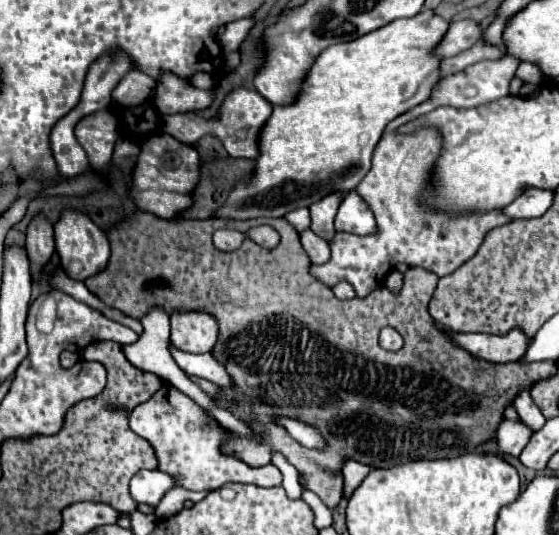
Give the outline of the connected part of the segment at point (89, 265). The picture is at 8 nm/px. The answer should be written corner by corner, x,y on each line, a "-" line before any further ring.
64,212
60,222
54,226
56,252
60,266
66,270
72,260
82,262
82,272
76,280
86,280
108,266
110,244
104,232
92,220
80,212

